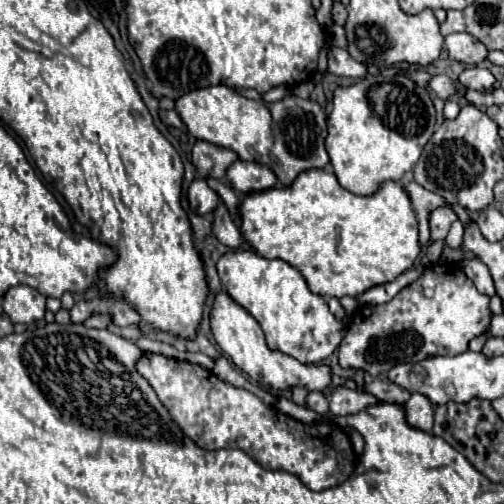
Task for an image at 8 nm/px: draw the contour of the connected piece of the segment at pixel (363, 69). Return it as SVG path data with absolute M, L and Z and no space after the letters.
M330 46L328 50L328 72L350 78L364 78L368 74L366 64L356 62L344 48L338 50L338 46Z

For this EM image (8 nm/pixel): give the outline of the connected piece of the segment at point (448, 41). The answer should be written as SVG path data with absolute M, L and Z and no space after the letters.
M468 32L448 34L444 38L444 48L448 50L452 60L458 60L458 62L462 62L466 66L476 66L476 64L484 62L486 56L488 56L486 46Z

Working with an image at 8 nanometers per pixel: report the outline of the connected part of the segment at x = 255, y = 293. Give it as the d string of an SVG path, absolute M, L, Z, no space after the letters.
M236 250L224 254L216 268L230 298L256 318L264 330L270 350L288 354L304 364L312 364L322 362L338 348L344 336L344 324L328 310L322 296L308 290L304 276L288 262L280 258L268 260L252 250Z

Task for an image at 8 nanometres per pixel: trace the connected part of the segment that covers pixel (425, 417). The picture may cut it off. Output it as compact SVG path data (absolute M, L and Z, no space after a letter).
M412 394L408 398L408 402L402 404L404 414L406 414L406 422L412 428L430 432L432 430L432 422L434 422L434 410L428 402L428 398L424 398L422 394Z

